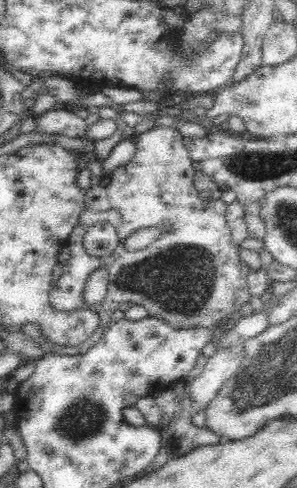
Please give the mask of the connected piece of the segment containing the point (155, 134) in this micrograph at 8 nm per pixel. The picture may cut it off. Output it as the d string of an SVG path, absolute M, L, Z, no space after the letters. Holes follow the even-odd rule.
M154 127L150 130L147 130L143 133L134 134L131 137L131 142L134 144L135 152L133 153L132 159L125 161L122 165L117 165L114 168L114 171L110 175L110 181L106 187L91 187L86 191L86 197L84 197L84 211L82 215L80 215L79 224L76 226L76 229L72 231L71 236L68 238L68 249L70 249L70 258L68 262L63 264L62 273L57 282L53 284L50 288L50 302L52 307L55 309L62 309L63 311L72 311L72 309L80 309L87 307L89 303L85 299L84 295L84 287L86 287L86 283L88 283L88 279L90 279L90 275L94 273L94 271L100 271L103 269L107 273L107 286L104 299L100 302L96 302L96 305L92 305L92 308L99 313L100 315L100 324L99 327L96 329L96 332L87 340L84 344L77 347L67 347L67 346L52 346L50 343L46 342L46 338L42 337L40 333L26 333L28 338L32 339L36 345L38 345L43 351L47 353L59 353L60 355L70 355L75 356L81 353L86 353L90 347L96 345L96 343L102 338L104 331L109 327L111 324L111 317L115 310L119 309L119 305L122 302L131 302L134 305L140 305L144 307L148 311L149 317L156 317L166 321L166 324L169 324L174 329L178 330L192 330L192 329L206 329L206 330L217 330L218 326L224 323L228 316L235 313L240 312L240 309L246 305L246 303L256 304L256 301L251 296L249 285L247 282L247 277L250 275L251 269L248 266L248 263L242 261L240 259L240 252L236 243L232 241L232 234L230 232L230 228L226 222L225 213L227 209L227 204L222 199L213 199L208 198L204 200L200 197L200 191L194 188L194 173L195 169L192 167L192 160L189 156L188 148L186 144L184 144L183 137L181 136L178 129L174 129L172 127ZM99 220L108 221L110 222L116 230L118 230L119 235L119 244L115 247L114 251L108 256L92 256L86 252L86 249L83 245L83 236L87 232L87 230ZM158 225L167 225L169 227L168 231L165 231L160 238L156 239L144 249L138 249L136 251L126 251L126 237L130 237L132 233L136 233L138 229L144 229L144 227L150 226L158 226Z

